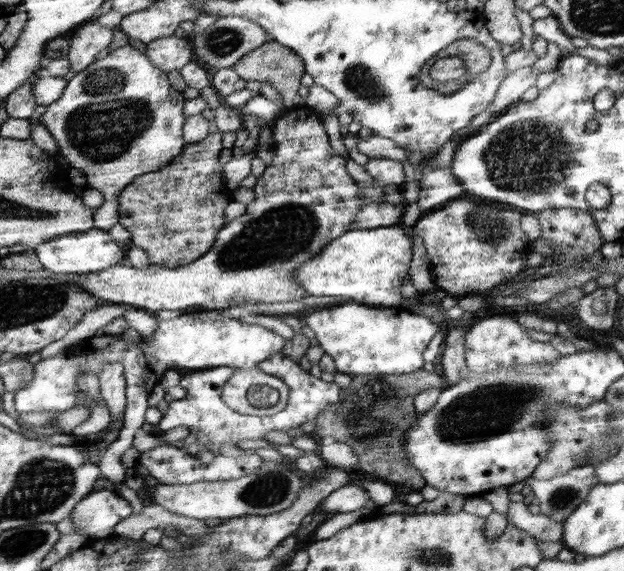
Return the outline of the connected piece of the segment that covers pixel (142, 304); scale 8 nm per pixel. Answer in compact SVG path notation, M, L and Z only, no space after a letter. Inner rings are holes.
M300 107L288 109L283 116L273 120L271 129L275 157L263 174L254 179L256 184L252 189L256 193L255 199L246 205L245 215L229 220L220 229L216 235L216 243L205 256L192 264L179 267L151 264L145 269L137 269L125 259L97 273L53 273L44 269L41 277L57 278L60 282L81 286L107 303L125 304L127 307L141 308L152 313L186 308L193 310L196 307L199 310L225 309L232 303L242 301L254 301L263 305L305 301L309 293L295 279L296 269L321 253L334 239L351 231L352 223L362 211L364 203L360 198L360 187L355 185L345 169L345 159L331 149L322 119L316 110Z

